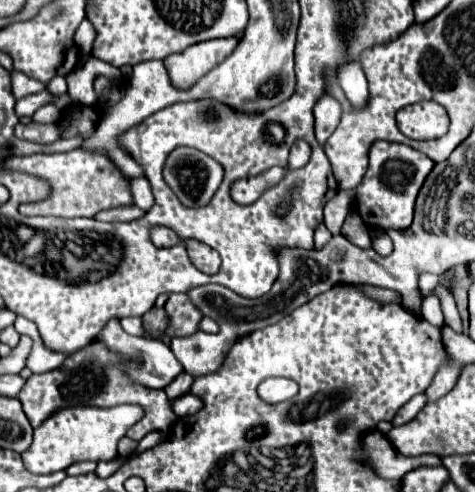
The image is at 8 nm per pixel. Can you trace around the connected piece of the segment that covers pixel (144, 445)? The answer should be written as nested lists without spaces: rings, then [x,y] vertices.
[[[150,432],[140,444],[138,444],[138,448],[136,448],[136,452],[132,454],[132,456],[136,456],[136,454],[140,454],[140,452],[144,452],[144,450],[150,450],[150,448],[154,448],[156,446],[156,442],[162,438],[162,432]]]

